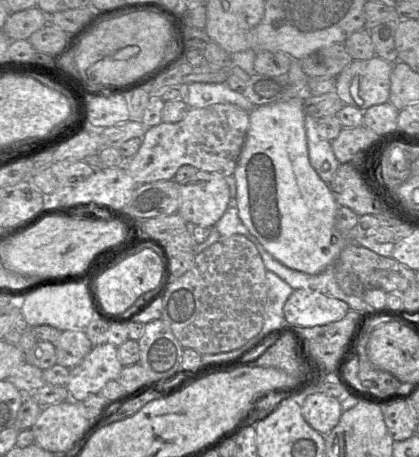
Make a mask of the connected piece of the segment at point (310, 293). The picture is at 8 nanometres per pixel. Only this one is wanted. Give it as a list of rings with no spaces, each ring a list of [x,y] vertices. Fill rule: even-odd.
[[[295,289],[283,308],[289,330],[332,323],[344,318],[349,311],[344,301],[309,289]]]

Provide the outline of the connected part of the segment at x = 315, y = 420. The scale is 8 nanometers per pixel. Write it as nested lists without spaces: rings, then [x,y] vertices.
[[[322,392],[307,396],[301,409],[306,422],[322,435],[328,434],[343,414],[339,399]]]

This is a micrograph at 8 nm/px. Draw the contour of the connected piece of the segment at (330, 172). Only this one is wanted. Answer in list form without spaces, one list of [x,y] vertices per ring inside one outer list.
[[[305,115],[309,161],[319,177],[330,184],[340,163],[335,157],[331,141],[321,138],[316,129],[317,119]]]

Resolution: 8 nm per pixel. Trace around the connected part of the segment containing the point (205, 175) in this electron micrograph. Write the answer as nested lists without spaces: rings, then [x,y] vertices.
[[[198,170],[187,183],[180,184],[178,213],[190,226],[212,228],[230,205],[226,177]]]

